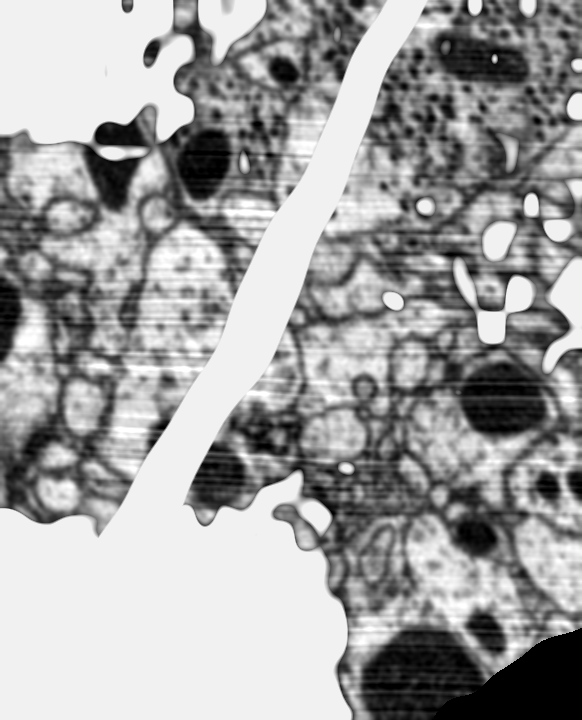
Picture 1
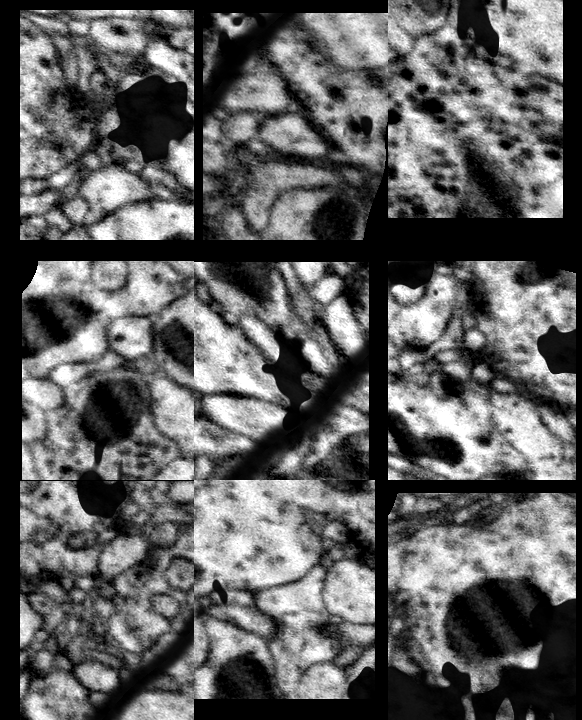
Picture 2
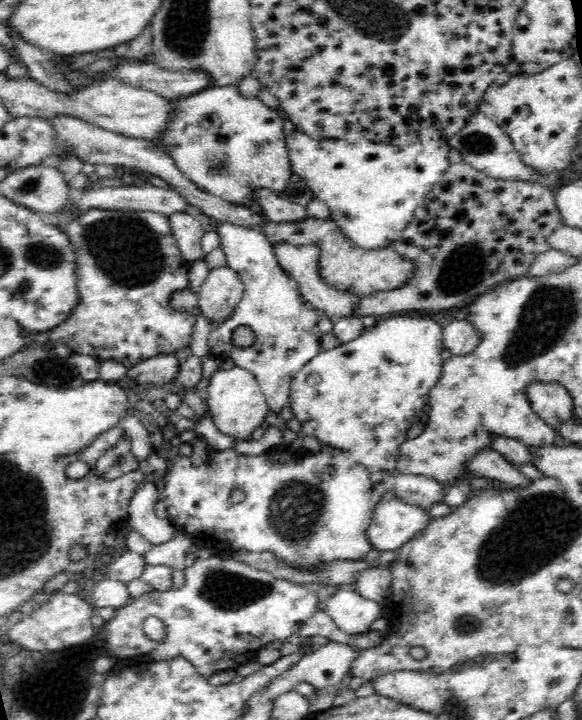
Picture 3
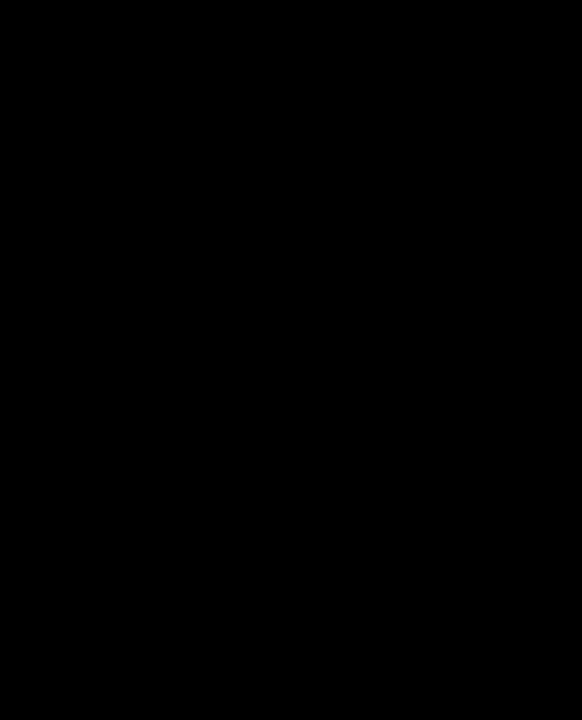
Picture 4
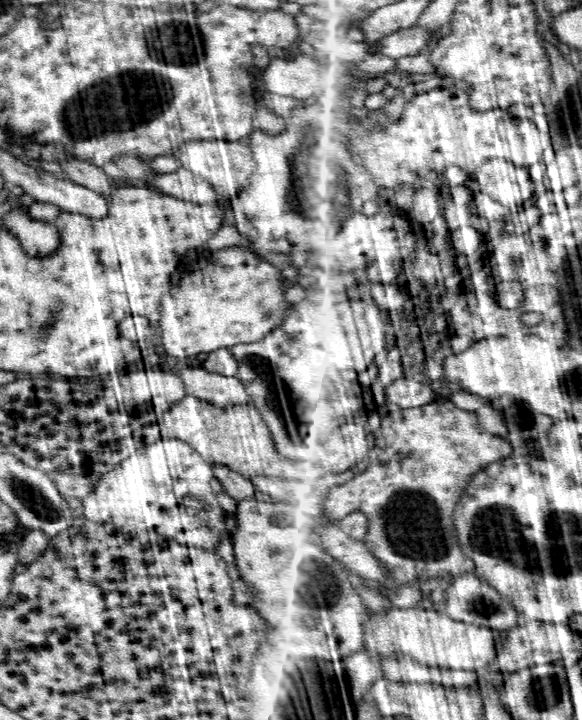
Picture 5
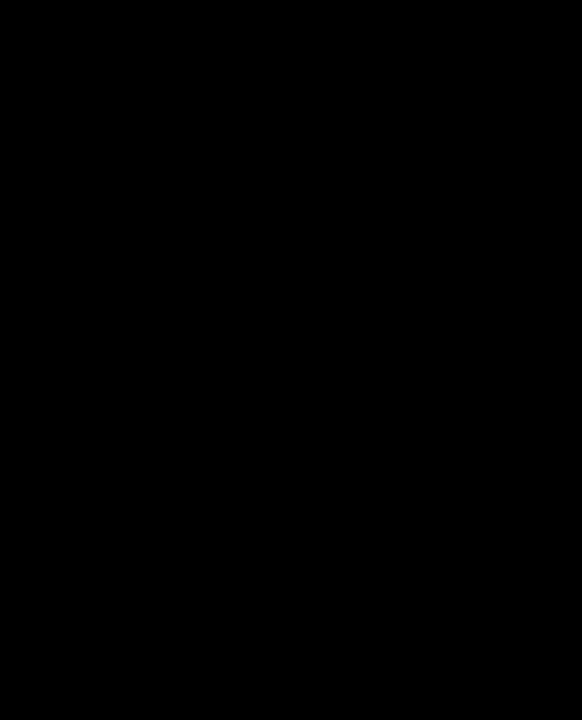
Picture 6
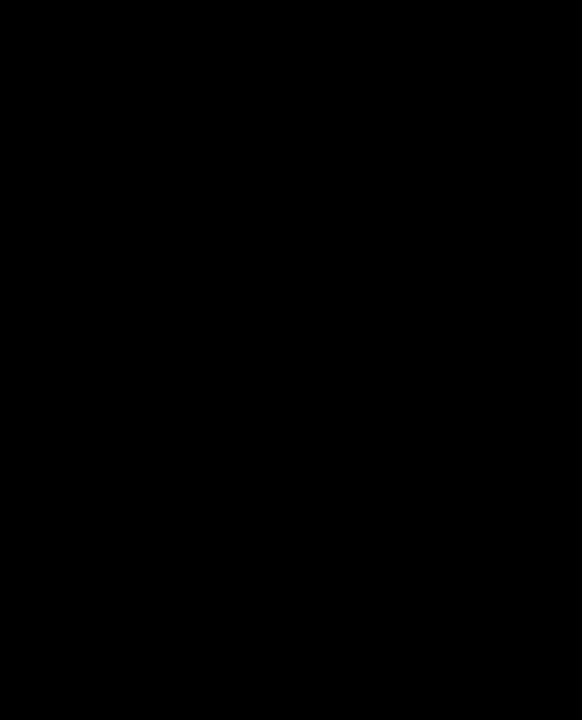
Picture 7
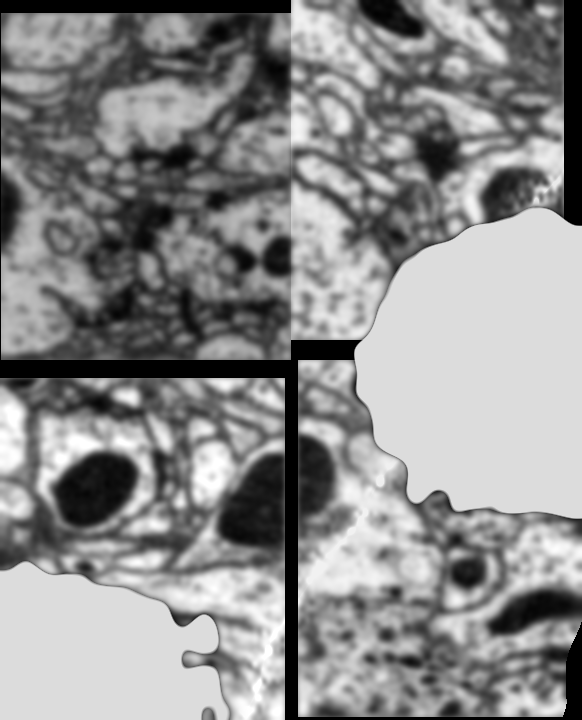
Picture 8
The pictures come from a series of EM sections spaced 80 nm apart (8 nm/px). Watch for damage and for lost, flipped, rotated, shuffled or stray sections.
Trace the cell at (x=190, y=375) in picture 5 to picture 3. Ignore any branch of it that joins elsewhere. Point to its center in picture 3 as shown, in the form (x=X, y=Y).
(x=302, y=262)

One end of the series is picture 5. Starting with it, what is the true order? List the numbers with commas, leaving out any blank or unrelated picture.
5, 3, 1, 2, 8

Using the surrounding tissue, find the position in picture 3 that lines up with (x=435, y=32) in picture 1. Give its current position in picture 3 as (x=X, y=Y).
(x=416, y=23)

